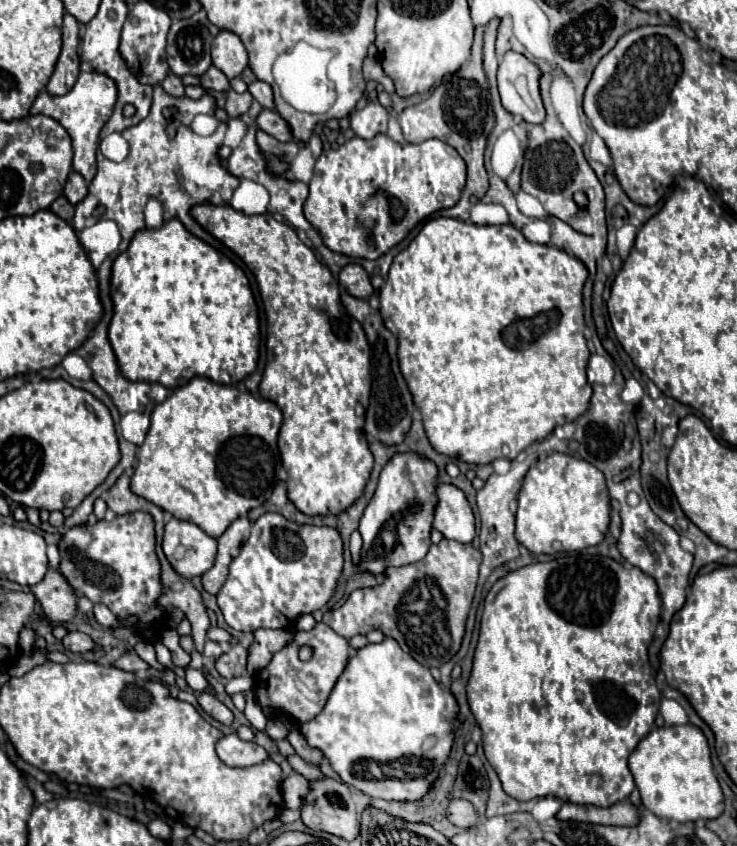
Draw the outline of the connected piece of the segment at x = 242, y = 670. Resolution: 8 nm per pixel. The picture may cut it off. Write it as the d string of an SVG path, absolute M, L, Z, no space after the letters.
M233 643L231 649L227 653L223 653L217 659L217 671L225 677L225 679L233 679L233 677L241 677L247 673L247 657L249 657L249 649Z

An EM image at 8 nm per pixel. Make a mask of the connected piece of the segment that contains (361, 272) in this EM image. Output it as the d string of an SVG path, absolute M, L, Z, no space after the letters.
M355 263L345 265L341 269L341 273L339 273L339 283L353 297L369 299L373 295L373 287L371 287L369 275L367 275L367 271L361 265L355 265Z

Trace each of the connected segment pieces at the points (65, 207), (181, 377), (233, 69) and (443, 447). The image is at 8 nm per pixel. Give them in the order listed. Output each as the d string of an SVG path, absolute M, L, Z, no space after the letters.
M65 195L57 197L57 199L51 203L51 211L53 211L55 215L59 215L61 219L65 219L65 221L71 221L71 219L73 219L73 205L67 201Z
M177 217L157 229L135 233L127 251L119 253L113 261L111 295L115 313L109 325L109 341L127 379L179 389L197 375L235 385L255 371L261 333L257 303L245 271L221 251L189 233Z
M219 31L213 41L211 55L213 65L217 65L217 69L221 69L229 79L241 75L241 71L247 67L247 51L241 39L231 31Z
M447 217L429 219L419 231L419 235L401 253L395 255L387 275L387 283L379 291L379 299L381 299L379 311L383 315L387 329L391 329L399 341L399 351L397 351L399 367L413 395L415 405L423 415L425 433L435 451L451 459L473 465L491 463L499 457L515 459L531 443L543 441L555 429L555 425L575 421L581 413L585 413L591 399L591 385L587 383L585 377L589 349L583 337L585 321L583 321L583 303L581 303L581 289L585 279L587 279L587 269L577 257L571 257L561 249L553 249L551 245L531 243L523 237L519 229L515 229L509 223L491 227L491 225L475 225Z

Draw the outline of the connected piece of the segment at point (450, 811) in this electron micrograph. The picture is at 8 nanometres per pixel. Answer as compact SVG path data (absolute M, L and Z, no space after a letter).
M453 799L447 807L447 817L453 825L457 827L473 827L477 821L477 813L473 809L473 805L465 799Z

